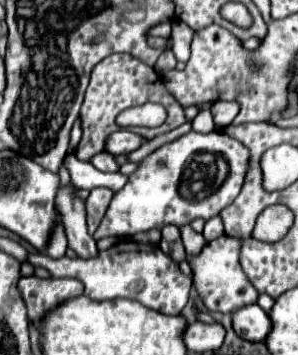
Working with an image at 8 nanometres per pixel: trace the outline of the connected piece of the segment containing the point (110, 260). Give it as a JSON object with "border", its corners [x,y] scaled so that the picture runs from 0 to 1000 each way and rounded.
{"border":[[[436,673],[396,679],[356,707],[336,707],[322,730],[174,730],[154,713],[114,713],[94,718],[94,741],[121,752],[154,752],[168,775],[181,780],[248,780],[282,797],[282,831],[295,831],[315,848],[356,848],[356,842],[450,842],[477,859],[544,876],[557,887],[597,887],[638,831],[644,786],[624,780],[597,741],[584,741],[530,690],[477,690]]]}

